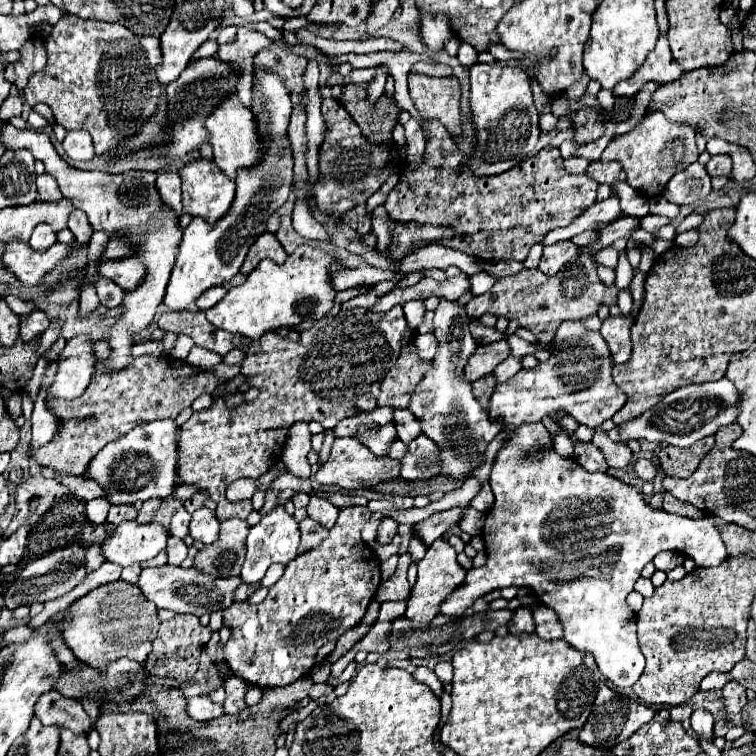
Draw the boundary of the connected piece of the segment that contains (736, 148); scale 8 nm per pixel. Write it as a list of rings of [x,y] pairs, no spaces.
[[[718,139],[718,147],[706,147],[706,151],[710,155],[720,155],[720,153],[726,153],[734,159],[734,171],[732,171],[732,179],[738,179],[738,181],[748,181],[754,177],[754,163],[748,155],[748,151],[740,145],[732,145],[732,143],[726,143],[722,139]]]

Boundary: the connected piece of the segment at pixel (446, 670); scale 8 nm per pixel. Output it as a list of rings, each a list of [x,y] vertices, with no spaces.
[[[446,661],[438,663],[438,665],[436,665],[436,669],[434,669],[434,673],[436,673],[436,677],[438,677],[444,685],[448,685],[448,683],[452,681],[452,665],[450,665],[450,663],[446,663]]]

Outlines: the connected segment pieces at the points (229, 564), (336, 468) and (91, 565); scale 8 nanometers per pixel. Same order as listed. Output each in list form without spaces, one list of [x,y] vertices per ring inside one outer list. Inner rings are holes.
[[[226,519],[220,527],[220,537],[216,543],[206,545],[198,551],[194,565],[198,571],[208,575],[240,575],[240,567],[246,555],[246,535],[250,531],[248,521]]]
[[[334,439],[330,459],[320,465],[316,473],[316,481],[320,485],[336,485],[340,489],[372,489],[378,483],[396,479],[400,475],[400,461],[390,457],[376,457],[366,445],[362,445],[358,439]]]
[[[92,545],[86,549],[86,571],[96,571],[100,565],[104,563],[104,557],[102,557],[102,551],[100,551],[100,545]]]

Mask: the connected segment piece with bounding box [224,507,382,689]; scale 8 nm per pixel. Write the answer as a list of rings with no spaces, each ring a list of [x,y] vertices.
[[[344,507],[336,527],[332,527],[328,539],[324,539],[316,549],[310,549],[286,565],[284,575],[276,585],[270,587],[268,597],[260,605],[250,605],[248,601],[236,601],[228,611],[224,611],[224,625],[232,631],[230,641],[224,645],[224,659],[232,673],[244,679],[248,685],[260,689],[266,687],[286,687],[306,675],[316,667],[316,655],[320,647],[328,641],[338,639],[348,629],[356,627],[362,621],[368,603],[376,595],[376,589],[382,581],[380,561],[376,553],[360,541],[360,531],[370,519],[366,507]]]

